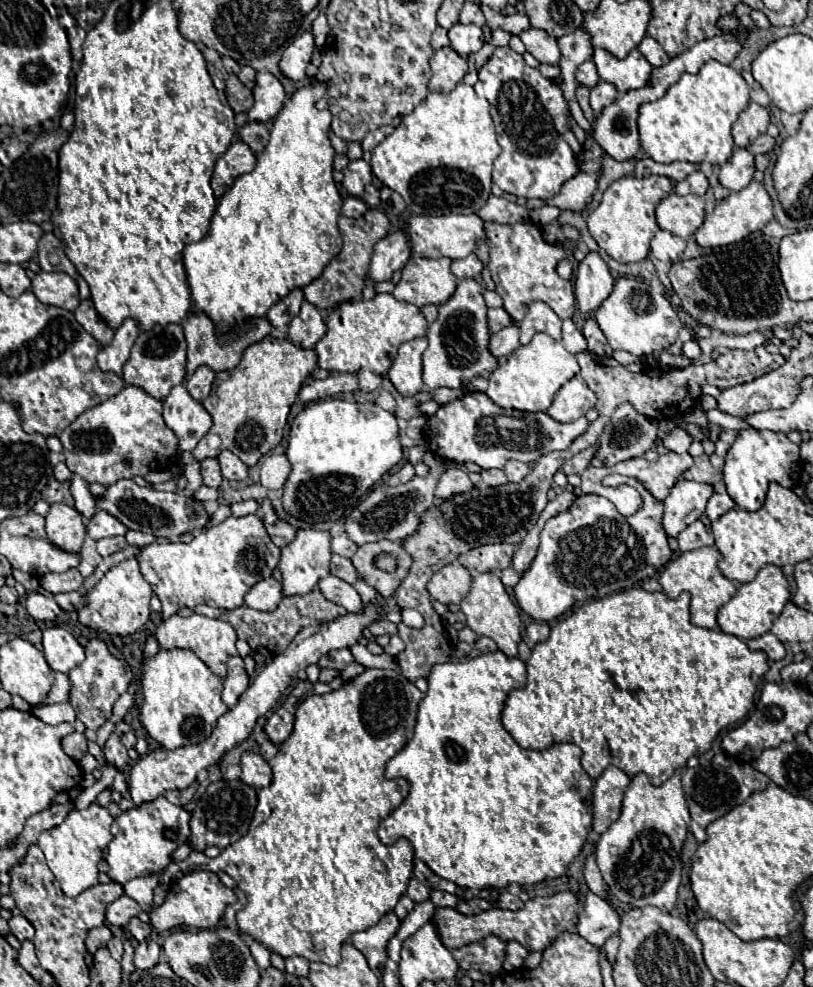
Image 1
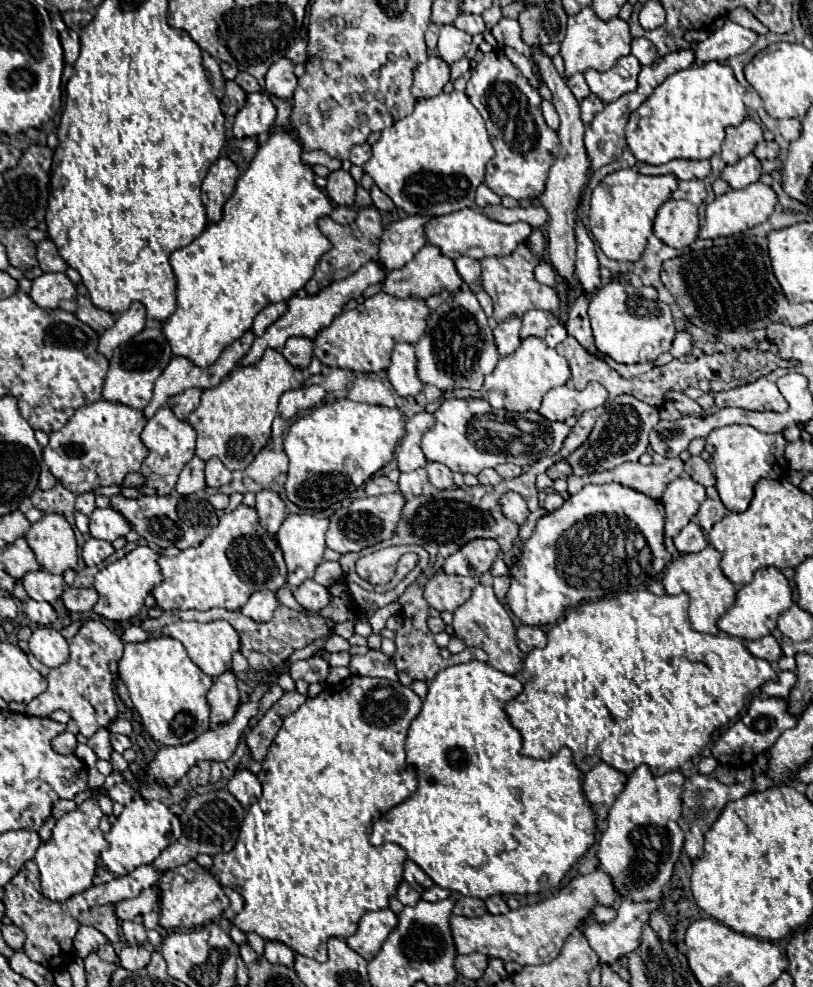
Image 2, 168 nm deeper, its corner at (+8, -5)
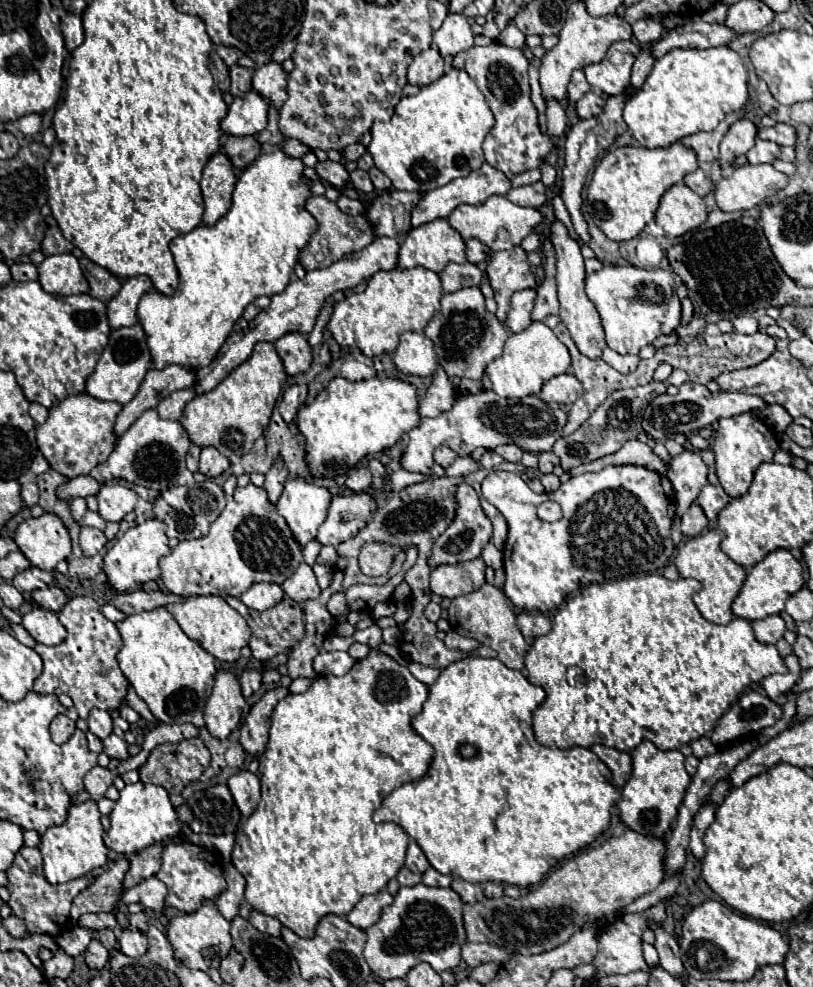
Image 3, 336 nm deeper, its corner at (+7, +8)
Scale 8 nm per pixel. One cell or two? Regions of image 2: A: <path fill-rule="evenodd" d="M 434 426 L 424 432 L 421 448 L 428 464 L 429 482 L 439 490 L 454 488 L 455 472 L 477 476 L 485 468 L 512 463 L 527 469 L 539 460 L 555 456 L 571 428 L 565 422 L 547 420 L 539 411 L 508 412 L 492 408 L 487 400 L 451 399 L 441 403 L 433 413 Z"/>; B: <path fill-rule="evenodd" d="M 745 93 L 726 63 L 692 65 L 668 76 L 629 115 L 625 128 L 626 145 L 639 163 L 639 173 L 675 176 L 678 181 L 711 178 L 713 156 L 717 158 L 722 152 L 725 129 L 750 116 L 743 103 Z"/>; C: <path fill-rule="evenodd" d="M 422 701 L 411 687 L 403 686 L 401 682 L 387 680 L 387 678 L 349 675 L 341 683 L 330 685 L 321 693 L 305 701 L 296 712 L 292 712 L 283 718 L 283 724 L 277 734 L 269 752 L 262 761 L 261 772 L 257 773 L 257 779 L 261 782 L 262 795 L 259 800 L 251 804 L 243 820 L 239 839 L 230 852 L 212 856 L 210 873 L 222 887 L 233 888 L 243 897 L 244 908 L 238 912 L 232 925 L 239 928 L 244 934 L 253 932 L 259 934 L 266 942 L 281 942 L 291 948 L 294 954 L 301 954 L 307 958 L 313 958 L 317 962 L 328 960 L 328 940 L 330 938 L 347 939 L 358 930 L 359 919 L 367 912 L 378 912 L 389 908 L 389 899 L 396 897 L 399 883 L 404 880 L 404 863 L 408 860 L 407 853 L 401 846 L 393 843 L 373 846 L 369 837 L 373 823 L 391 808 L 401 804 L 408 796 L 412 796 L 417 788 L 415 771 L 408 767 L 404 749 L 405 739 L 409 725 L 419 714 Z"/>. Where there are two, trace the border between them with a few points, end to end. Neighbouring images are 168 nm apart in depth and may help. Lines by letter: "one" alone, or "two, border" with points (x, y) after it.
A: two, border (428, 462), (438, 461), (444, 463), (454, 472)
B: two, border (711, 160), (676, 158), (660, 165), (644, 162), (639, 164)
C: one

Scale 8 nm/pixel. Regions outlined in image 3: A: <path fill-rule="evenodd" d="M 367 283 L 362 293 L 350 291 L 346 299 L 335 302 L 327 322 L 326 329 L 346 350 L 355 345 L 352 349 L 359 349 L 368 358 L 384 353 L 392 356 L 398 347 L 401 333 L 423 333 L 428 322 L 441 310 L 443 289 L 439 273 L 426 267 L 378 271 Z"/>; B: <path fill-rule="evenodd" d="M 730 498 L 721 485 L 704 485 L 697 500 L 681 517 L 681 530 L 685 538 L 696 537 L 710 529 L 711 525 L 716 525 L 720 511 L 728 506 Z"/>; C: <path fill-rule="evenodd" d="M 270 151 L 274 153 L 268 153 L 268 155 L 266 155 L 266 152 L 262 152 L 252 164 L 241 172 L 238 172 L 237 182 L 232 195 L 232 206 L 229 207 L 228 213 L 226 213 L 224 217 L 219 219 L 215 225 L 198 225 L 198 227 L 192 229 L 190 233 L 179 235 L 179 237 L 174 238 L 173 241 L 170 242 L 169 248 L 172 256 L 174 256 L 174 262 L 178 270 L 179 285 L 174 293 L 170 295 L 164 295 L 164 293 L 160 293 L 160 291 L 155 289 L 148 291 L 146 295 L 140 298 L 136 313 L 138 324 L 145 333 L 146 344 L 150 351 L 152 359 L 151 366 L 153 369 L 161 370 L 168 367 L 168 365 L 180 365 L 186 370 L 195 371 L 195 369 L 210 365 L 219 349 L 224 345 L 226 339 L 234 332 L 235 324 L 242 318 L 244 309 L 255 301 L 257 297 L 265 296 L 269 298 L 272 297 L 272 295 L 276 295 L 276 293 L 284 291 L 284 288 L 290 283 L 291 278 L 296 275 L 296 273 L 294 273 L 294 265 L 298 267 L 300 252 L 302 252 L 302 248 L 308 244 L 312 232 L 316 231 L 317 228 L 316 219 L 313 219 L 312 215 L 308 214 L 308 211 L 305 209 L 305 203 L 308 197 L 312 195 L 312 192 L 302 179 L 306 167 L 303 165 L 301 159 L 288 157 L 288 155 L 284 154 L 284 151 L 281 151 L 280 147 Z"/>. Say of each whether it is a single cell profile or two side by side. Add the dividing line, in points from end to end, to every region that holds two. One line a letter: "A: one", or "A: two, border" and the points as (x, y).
A: one
B: two, border (696, 500), (704, 513), (710, 525)
C: one

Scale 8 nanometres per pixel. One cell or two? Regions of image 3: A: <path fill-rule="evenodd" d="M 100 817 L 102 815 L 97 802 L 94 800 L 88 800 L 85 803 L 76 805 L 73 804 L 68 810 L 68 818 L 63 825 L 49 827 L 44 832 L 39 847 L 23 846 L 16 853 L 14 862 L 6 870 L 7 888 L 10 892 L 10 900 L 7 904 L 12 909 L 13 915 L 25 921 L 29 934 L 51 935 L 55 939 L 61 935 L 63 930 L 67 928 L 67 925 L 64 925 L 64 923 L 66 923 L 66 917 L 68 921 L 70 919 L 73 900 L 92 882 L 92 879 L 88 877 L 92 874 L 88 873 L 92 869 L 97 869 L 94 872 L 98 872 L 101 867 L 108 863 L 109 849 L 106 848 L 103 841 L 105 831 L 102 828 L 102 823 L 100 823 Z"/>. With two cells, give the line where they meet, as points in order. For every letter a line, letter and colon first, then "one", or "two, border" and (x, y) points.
A: two, border (39, 847), (43, 875), (49, 882), (63, 883), (79, 876), (87, 877)

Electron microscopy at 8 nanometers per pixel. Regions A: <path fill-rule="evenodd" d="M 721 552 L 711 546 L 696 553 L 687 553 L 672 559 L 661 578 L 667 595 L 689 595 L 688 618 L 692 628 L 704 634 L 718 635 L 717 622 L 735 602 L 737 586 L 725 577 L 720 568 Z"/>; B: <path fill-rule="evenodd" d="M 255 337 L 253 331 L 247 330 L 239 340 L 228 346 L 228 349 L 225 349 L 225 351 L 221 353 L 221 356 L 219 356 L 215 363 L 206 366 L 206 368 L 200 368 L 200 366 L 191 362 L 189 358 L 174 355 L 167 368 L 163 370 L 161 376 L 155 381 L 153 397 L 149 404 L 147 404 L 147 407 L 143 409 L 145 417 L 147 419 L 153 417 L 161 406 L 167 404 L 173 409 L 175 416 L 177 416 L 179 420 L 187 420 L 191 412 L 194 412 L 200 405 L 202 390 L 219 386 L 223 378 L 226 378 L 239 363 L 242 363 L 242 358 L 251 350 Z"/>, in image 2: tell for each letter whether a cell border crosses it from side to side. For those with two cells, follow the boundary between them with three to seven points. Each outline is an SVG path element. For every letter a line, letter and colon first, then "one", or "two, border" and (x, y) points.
A: one
B: two, border (201, 391), (198, 387), (188, 387), (173, 395), (167, 403)

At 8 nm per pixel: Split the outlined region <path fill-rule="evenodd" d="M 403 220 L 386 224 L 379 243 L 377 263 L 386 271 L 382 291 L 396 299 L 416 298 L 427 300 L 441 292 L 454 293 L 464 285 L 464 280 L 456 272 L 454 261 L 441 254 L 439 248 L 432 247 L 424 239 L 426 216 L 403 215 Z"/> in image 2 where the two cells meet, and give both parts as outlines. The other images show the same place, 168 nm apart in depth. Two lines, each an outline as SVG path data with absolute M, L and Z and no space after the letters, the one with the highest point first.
M403 215L403 220L386 224L379 243L377 263L386 273L403 268L425 244L424 224L426 216Z
M428 243L403 268L386 273L385 280L382 283L382 291L387 295L394 296L396 299L414 297L427 300L427 298L438 296L444 291L454 293L464 284L464 280L456 272L454 261L443 256L439 248L432 247L432 244Z

